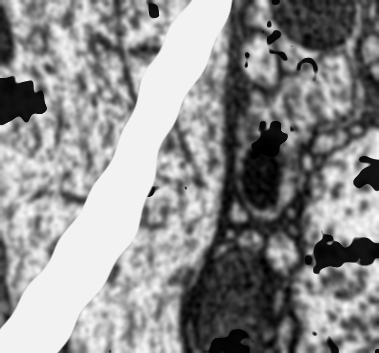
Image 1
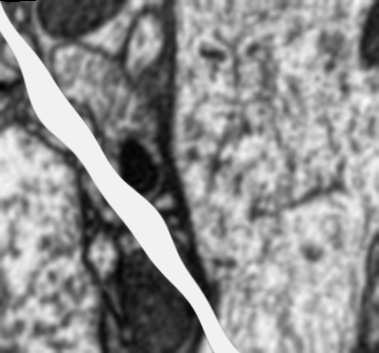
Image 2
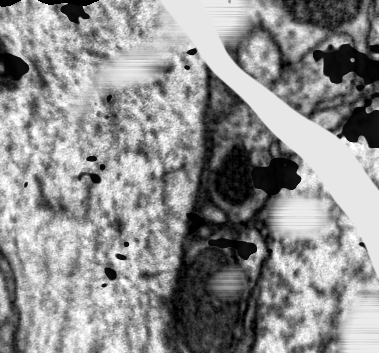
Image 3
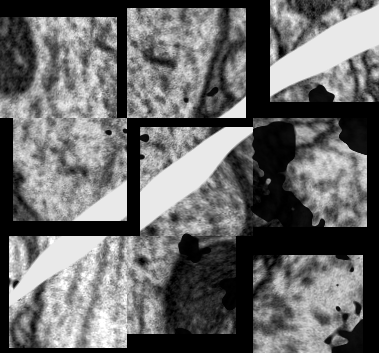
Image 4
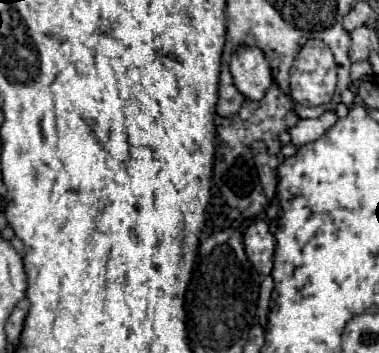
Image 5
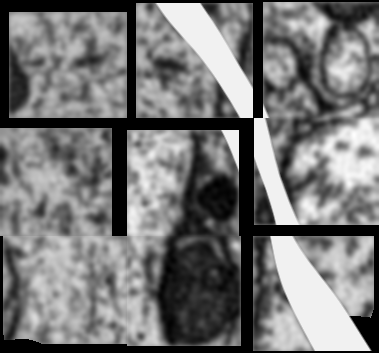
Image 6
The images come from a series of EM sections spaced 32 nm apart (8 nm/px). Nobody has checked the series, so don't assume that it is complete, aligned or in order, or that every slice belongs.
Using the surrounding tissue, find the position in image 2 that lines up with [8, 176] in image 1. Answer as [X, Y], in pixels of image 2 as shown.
[377, 171]

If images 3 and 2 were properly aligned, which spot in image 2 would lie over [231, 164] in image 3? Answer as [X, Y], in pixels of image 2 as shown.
[139, 159]

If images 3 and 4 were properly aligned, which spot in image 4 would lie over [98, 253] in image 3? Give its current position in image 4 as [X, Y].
[123, 248]

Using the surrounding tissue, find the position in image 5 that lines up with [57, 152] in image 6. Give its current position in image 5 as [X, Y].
[96, 136]

